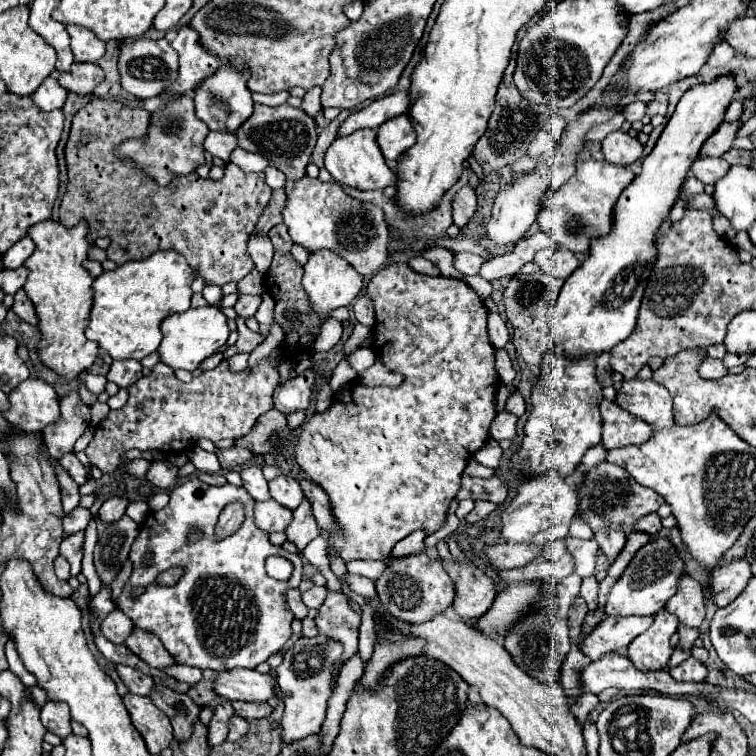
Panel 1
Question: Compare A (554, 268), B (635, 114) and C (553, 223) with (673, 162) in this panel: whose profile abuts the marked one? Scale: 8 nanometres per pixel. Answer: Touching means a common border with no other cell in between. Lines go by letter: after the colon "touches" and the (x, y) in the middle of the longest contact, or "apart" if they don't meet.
A: touches (575, 268)
B: apart
C: touches (611, 220)

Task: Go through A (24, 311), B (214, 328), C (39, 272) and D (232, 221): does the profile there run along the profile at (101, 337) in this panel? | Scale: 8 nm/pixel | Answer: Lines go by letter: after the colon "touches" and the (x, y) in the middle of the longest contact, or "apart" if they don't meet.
A: apart
B: touches (162, 321)
C: touches (89, 318)
D: touches (162, 250)

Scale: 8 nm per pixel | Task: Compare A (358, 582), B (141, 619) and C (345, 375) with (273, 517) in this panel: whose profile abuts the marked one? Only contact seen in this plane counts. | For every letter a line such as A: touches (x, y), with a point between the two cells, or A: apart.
A: apart
B: touches (254, 521)
C: apart

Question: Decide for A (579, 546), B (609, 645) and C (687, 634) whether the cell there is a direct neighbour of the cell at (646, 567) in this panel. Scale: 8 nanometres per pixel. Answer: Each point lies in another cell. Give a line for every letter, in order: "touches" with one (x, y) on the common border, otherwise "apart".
A: apart
B: touches (625, 616)
C: apart

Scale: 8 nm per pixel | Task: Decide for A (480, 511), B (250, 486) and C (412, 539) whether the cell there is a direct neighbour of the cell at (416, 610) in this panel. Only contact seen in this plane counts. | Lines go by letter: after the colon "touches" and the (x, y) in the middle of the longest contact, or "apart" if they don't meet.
A: apart
B: apart
C: touches (407, 555)

